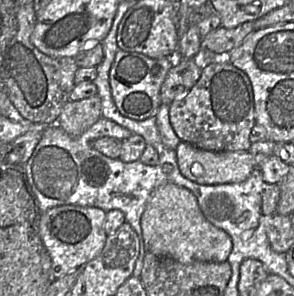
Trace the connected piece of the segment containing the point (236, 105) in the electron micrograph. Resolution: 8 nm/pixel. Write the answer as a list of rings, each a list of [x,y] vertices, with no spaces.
[[[211,62],[197,83],[169,104],[169,119],[179,139],[214,152],[248,151],[251,130],[256,124],[253,88],[248,75],[230,62]]]

